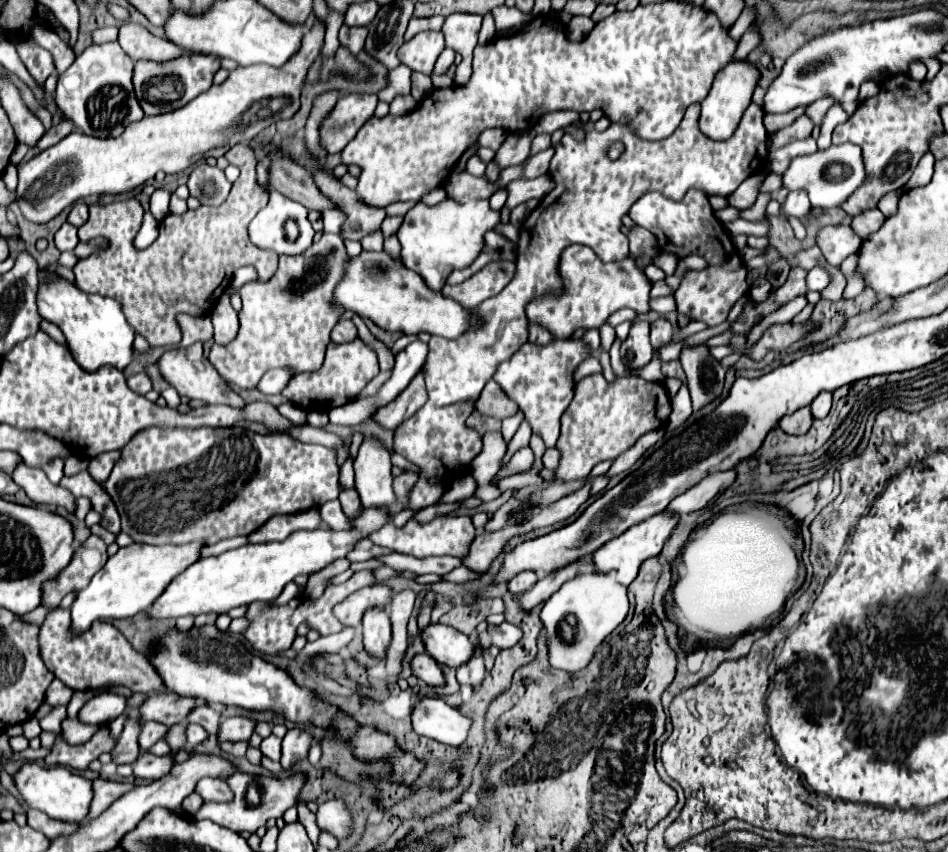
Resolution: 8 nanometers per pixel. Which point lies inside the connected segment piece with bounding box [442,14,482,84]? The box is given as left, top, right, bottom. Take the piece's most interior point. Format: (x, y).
(461, 31)

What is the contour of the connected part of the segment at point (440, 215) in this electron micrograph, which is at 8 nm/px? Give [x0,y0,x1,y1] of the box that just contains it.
[398,200,500,290]

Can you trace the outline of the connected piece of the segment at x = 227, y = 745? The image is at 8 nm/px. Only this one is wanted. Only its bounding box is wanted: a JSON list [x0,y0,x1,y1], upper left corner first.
[220,742,248,758]

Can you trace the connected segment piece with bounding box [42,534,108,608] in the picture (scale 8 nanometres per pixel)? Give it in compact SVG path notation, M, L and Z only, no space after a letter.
M92 534L74 554L72 562L62 570L62 574L56 580L50 580L44 584L44 602L42 606L56 608L60 600L68 592L78 592L88 586L90 578L106 564L106 542Z

